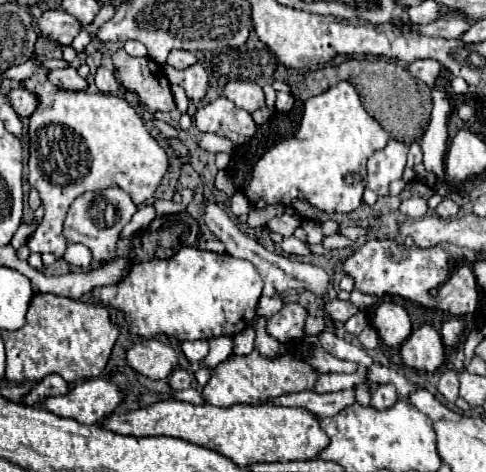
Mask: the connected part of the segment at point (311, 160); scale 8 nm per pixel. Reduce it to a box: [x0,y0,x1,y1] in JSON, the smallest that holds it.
[246,81,390,215]

